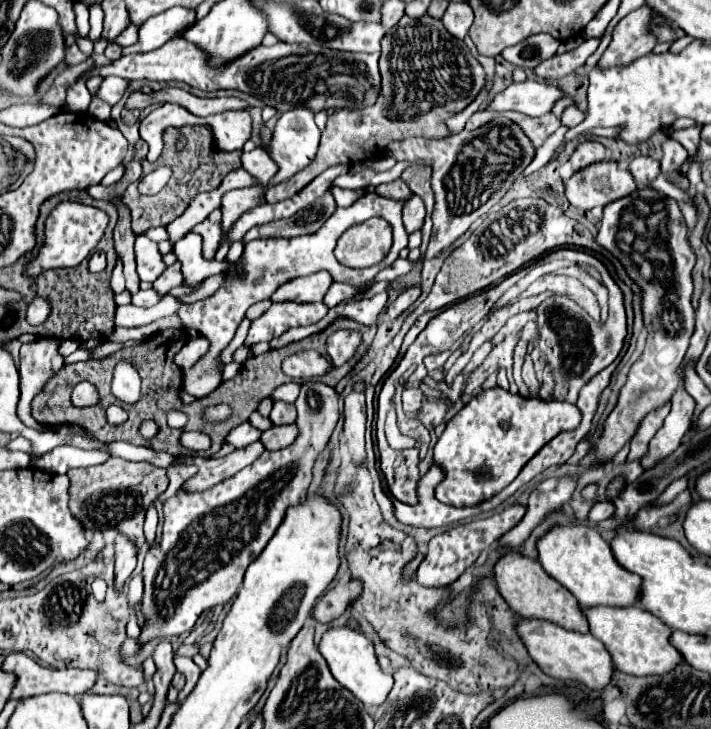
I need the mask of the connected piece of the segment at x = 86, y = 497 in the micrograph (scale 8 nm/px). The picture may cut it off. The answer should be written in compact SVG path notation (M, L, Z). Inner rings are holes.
M110 457L102 465L84 467L84 469L70 469L68 471L68 479L70 479L70 503L68 503L68 507L70 507L70 513L84 525L84 531L106 531L106 529L112 529L116 533L124 533L124 537L128 537L138 549L144 545L144 541L146 541L144 533L142 533L144 515L146 515L146 509L150 505L154 505L154 501L168 487L166 469L156 467L152 463L134 463L134 461L120 459L120 457Z

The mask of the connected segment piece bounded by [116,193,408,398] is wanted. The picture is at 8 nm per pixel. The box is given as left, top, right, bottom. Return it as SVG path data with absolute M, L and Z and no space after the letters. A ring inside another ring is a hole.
M364 193L354 205L336 207L336 213L332 213L332 217L328 217L328 221L312 235L300 235L300 237L292 237L292 239L262 237L262 239L254 239L254 241L246 243L244 253L250 253L250 257L244 255L242 263L230 269L230 277L228 277L226 285L220 287L212 297L196 301L196 303L184 304L167 294L160 303L150 308L122 305L116 311L116 326L142 327L142 325L154 323L158 319L177 315L180 317L182 325L200 331L210 341L210 349L204 357L200 357L200 361L196 361L196 365L192 369L183 371L183 389L196 398L200 398L211 393L212 389L218 387L222 382L224 365L220 361L220 355L230 345L230 341L234 339L234 333L236 333L236 329L238 329L240 321L244 319L250 305L270 297L284 281L290 281L292 277L298 277L298 275L308 275L308 273L318 271L318 269L330 271L334 281L362 287L363 293L372 287L372 283L374 283L372 277L376 277L376 273L380 273L380 269L386 269L388 265L392 265L404 247L408 247L408 231L402 225L402 201L386 199L386 197L380 197L376 193ZM364 215L380 215L382 219L386 219L394 229L394 245L392 245L388 257L374 267L368 267L368 269L344 267L334 257L336 235L342 235L354 223L360 223L362 219L366 219Z

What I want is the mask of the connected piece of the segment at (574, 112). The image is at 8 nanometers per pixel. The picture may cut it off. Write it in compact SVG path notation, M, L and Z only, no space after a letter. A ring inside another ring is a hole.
M566 107L562 113L562 125L566 127L574 127L584 119L584 113L578 107Z

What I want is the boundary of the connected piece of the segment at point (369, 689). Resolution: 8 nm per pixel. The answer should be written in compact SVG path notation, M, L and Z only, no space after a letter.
M334 627L324 633L318 649L320 649L322 657L326 659L334 679L342 687L346 687L350 693L354 693L368 709L376 709L378 705L382 705L388 699L394 677L380 669L376 653L374 653L374 645L368 637L364 637L362 633L356 633L348 627Z

